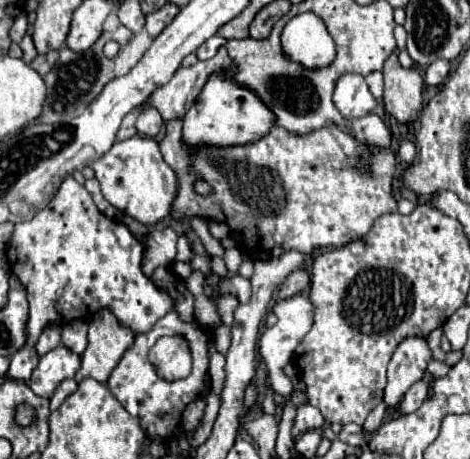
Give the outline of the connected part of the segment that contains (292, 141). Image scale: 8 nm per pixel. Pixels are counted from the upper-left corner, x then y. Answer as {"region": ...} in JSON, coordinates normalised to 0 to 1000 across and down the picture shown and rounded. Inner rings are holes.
{"region":[[[372,257],[355,266],[351,301],[343,305],[343,336],[351,353],[372,370],[381,392],[381,418],[364,449],[364,462],[330,488],[330,501],[347,501],[364,492],[368,479],[394,475],[449,475],[457,484],[479,484],[491,497],[491,519],[504,527],[504,540],[530,553],[538,566],[577,566],[615,545],[632,545],[640,553],[666,553],[679,540],[696,536],[734,536],[751,527],[785,497],[794,484],[815,471],[845,462],[845,436],[836,431],[832,392],[843,375],[843,344],[832,327],[794,322],[794,366],[789,379],[760,370],[768,362],[764,344],[781,327],[777,314],[751,305],[743,292],[721,279],[683,279],[662,288],[657,296],[623,296],[606,288],[606,279],[581,275],[568,296],[517,318],[398,318],[385,301],[389,261]],[[436,392],[449,405],[449,423],[428,427],[415,418],[415,397]]]}

